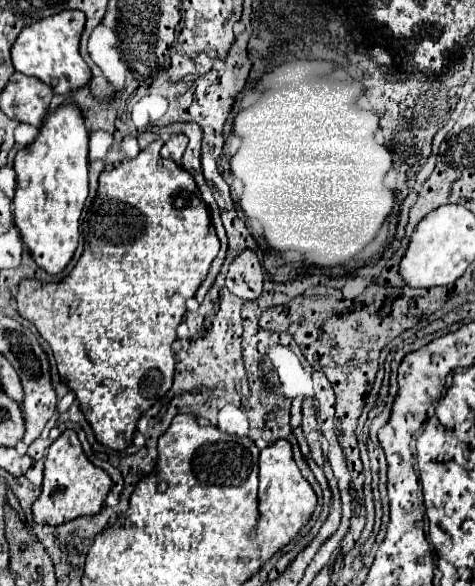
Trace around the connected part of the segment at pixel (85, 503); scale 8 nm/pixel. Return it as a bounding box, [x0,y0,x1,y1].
[32,429,112,525]

